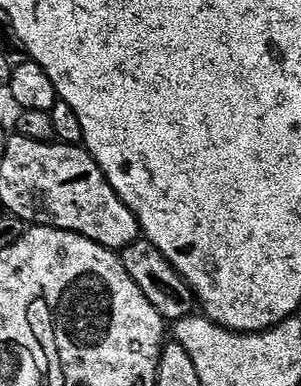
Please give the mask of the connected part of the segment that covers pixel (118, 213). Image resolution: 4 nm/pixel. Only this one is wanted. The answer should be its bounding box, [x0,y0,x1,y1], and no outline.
[28,139,137,251]

